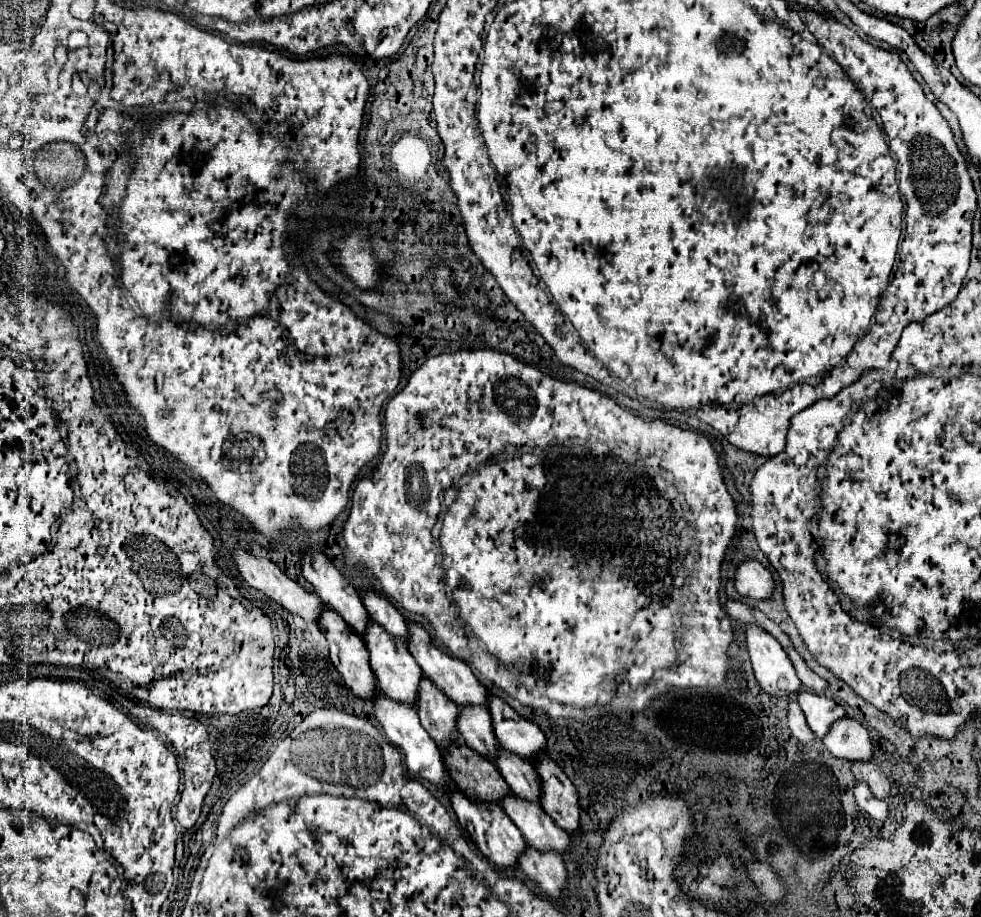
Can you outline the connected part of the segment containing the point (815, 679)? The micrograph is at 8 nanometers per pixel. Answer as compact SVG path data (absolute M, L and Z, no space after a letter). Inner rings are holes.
M790 651L790 659L794 661L794 667L796 667L796 671L798 671L798 677L800 677L802 685L804 685L806 689L816 691L816 693L822 693L822 691L828 687L828 681L822 679L820 675L816 675L796 651Z

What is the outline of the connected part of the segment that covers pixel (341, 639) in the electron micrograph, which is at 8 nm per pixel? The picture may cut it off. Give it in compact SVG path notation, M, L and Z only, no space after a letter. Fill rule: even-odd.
M328 609L328 613L324 613L324 621L320 623L322 633L328 639L330 645L330 659L334 663L334 667L338 669L338 673L342 675L346 687L360 699L372 701L378 697L378 687L376 687L376 675L370 667L370 655L368 655L368 647L364 645L362 637L356 637L356 633L352 633L352 629L346 625L346 621L332 609Z

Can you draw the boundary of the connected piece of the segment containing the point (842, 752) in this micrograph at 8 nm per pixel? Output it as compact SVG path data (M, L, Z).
M850 717L836 721L836 725L832 725L832 733L828 733L822 741L834 757L846 761L868 763L874 755L870 733L866 731L866 727Z

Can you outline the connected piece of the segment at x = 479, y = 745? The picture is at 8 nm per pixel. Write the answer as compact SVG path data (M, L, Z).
M460 709L460 735L470 749L496 763L500 743L496 741L488 709Z

